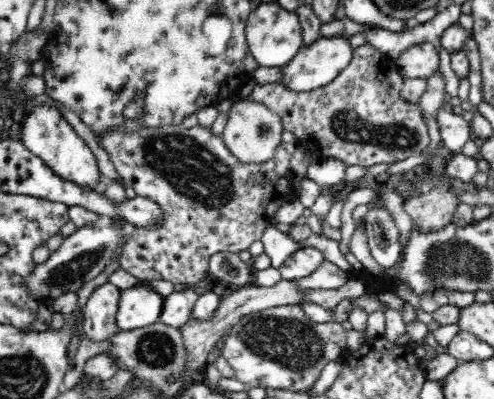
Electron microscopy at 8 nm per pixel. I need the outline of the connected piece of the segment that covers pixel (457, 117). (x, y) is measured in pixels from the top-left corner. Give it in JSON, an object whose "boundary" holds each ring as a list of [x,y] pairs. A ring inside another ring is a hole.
{"boundary":[[[443,106],[439,108],[434,118],[444,147],[452,154],[461,152],[465,142],[473,135],[470,122],[463,119],[459,110],[447,111]]]}

